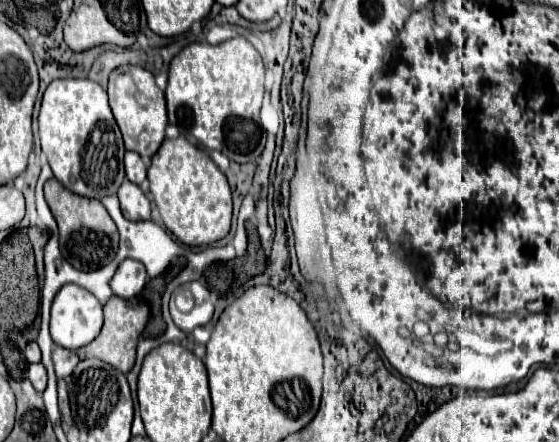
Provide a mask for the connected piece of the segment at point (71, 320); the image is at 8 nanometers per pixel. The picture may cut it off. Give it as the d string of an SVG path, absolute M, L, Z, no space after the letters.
M64 285L54 301L52 301L52 313L50 313L50 335L52 341L56 345L62 345L66 349L78 349L88 345L90 341L94 341L98 337L102 329L102 305L98 303L98 299L82 289L80 285Z

